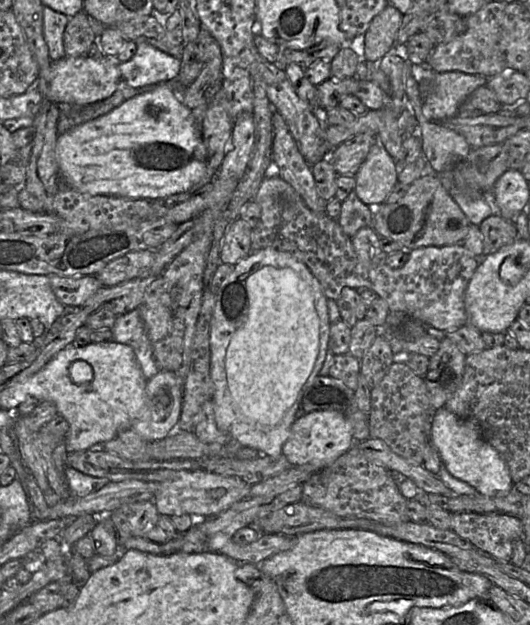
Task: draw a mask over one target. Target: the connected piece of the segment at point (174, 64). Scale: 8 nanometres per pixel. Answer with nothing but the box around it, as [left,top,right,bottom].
[117,42,181,87]

